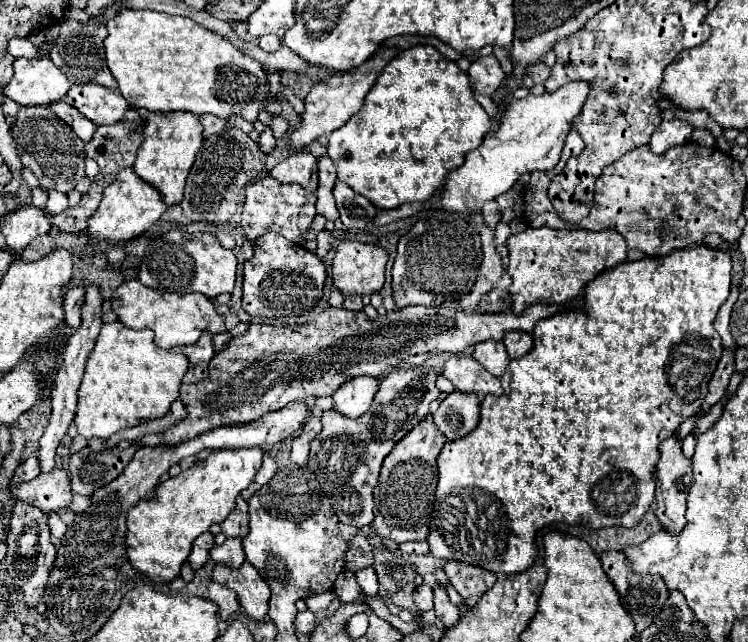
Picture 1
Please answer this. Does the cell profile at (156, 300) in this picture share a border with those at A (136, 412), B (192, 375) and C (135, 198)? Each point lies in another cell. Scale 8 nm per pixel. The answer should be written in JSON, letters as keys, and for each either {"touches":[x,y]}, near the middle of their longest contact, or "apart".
{"A":{"touches":[151,330]},"B":{"touches":[196,340]},"C":"apart"}

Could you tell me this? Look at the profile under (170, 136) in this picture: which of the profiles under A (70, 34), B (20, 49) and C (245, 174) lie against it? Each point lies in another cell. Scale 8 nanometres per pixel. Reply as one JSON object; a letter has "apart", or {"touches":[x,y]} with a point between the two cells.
{"A":"apart","B":"apart","C":{"touches":[190,170]}}

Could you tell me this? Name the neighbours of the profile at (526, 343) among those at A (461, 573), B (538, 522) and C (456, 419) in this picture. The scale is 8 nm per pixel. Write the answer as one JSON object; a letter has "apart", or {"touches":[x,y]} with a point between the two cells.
{"A":"apart","B":{"touches":[527,351]},"C":"apart"}

